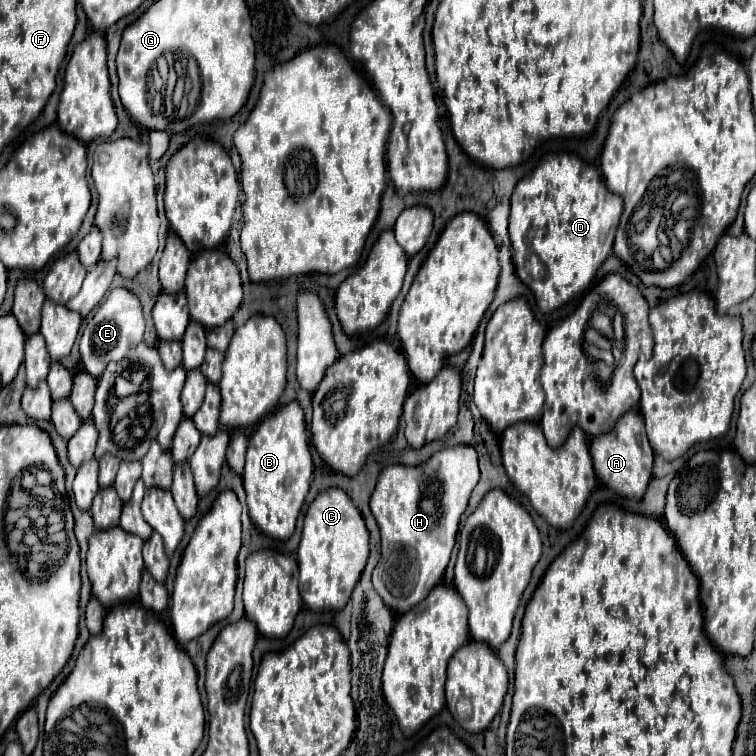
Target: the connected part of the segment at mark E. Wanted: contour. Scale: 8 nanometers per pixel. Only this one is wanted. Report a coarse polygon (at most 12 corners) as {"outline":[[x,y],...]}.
{"outline":[[114,289],[86,323],[80,357],[92,377],[144,341],[138,297]]}

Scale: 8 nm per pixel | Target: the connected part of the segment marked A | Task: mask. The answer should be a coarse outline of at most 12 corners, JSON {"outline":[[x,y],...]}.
{"outline":[[638,409],[594,437],[602,485],[640,501],[654,451]]}

